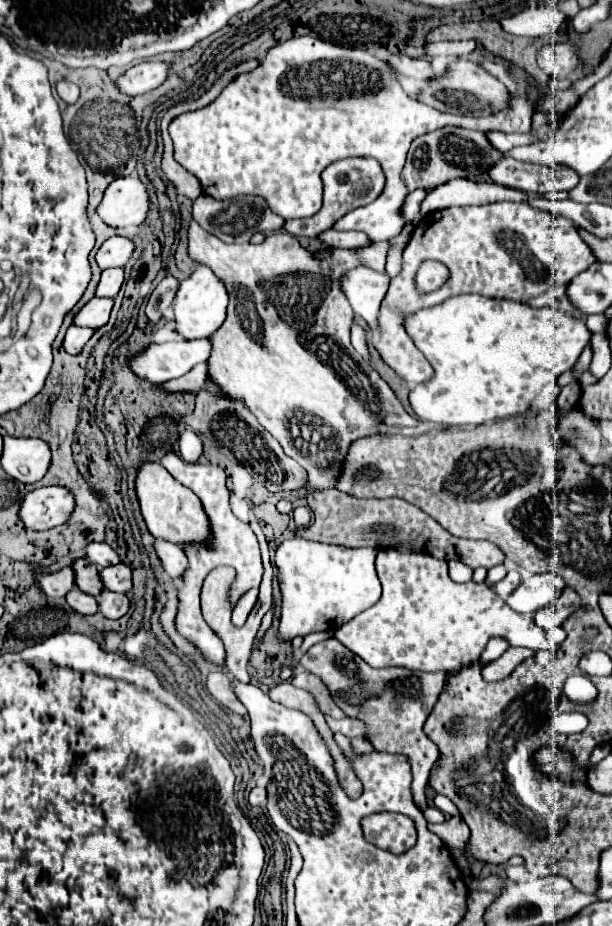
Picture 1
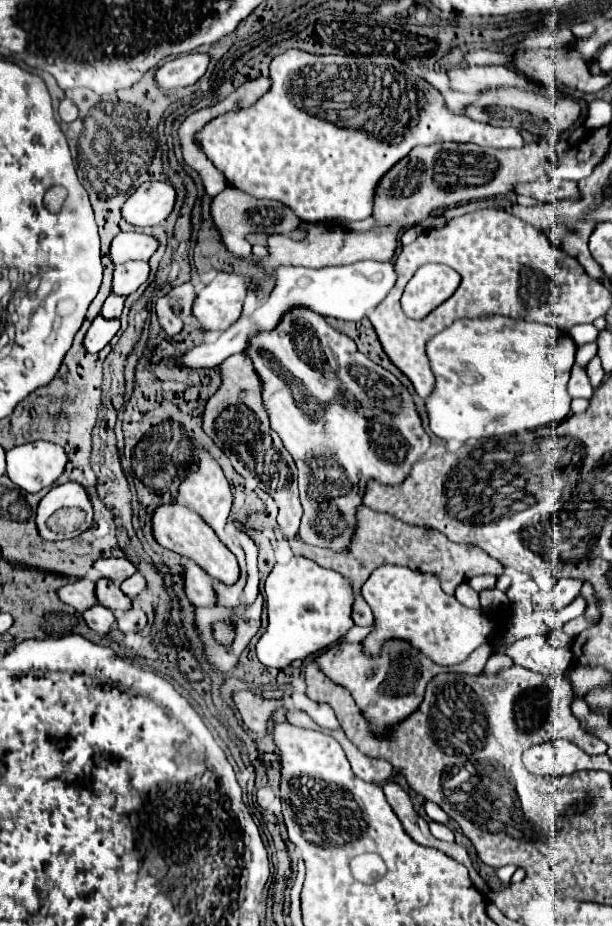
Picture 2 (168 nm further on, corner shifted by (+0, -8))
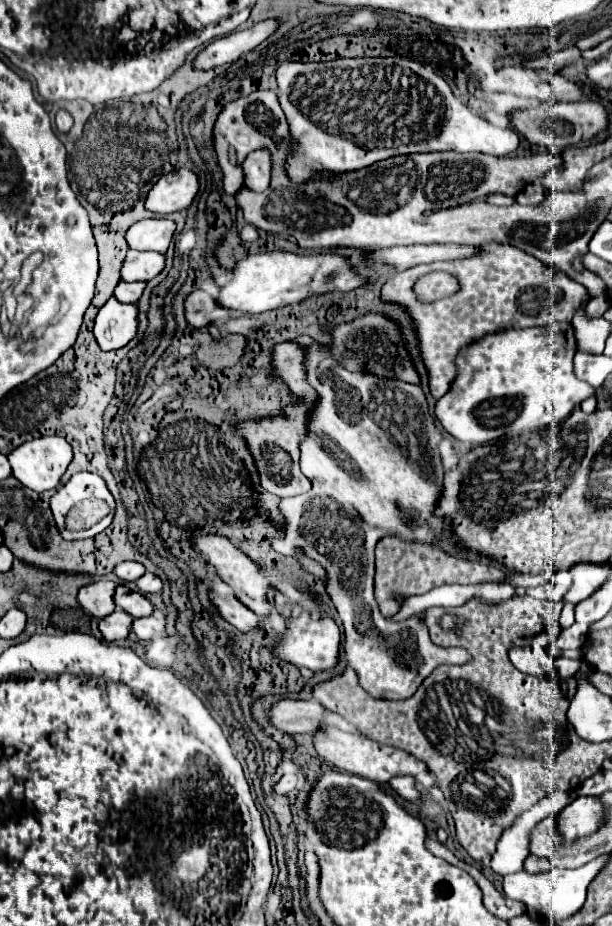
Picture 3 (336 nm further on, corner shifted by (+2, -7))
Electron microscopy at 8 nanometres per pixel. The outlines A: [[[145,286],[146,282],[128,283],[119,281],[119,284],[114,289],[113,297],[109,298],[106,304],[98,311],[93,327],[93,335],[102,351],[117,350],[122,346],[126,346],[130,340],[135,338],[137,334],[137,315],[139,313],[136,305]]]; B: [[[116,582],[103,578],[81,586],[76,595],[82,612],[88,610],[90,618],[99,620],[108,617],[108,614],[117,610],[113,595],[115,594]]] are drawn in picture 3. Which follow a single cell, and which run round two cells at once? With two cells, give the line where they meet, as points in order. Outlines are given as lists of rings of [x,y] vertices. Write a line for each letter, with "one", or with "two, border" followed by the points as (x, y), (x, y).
A: two, border (112, 297), (121, 302), (136, 303)
B: one

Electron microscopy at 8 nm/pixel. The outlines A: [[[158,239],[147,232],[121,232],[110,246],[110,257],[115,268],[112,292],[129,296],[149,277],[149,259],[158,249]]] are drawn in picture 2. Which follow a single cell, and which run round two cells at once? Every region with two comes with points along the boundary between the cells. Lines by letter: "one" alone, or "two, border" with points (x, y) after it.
A: two, border (147, 261), (145, 259), (131, 259), (115, 265)

